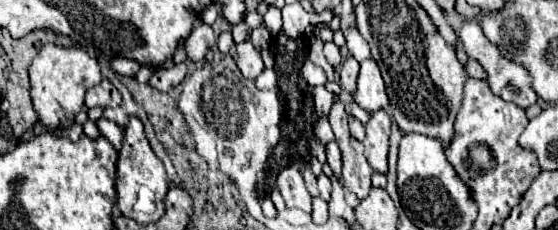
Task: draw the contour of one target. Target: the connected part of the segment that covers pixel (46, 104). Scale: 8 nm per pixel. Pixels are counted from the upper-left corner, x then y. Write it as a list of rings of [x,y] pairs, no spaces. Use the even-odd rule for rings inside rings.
[[[54,44],[42,46],[30,66],[30,98],[38,120],[54,132],[68,128],[68,115],[79,113],[84,106],[86,90],[96,86],[100,80],[102,76],[96,58],[90,58],[82,48],[60,48]]]

